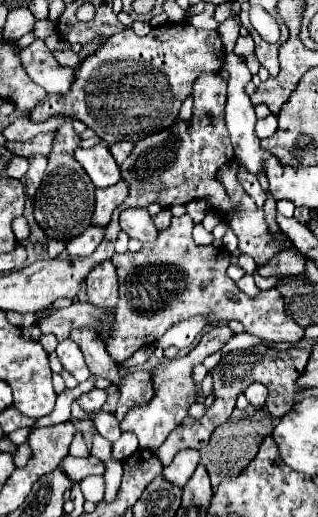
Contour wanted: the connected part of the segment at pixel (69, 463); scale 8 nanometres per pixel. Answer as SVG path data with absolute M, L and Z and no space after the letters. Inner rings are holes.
M65 456L63 462L59 464L59 470L63 470L63 474L67 474L69 478L73 478L73 482L83 480L89 474L97 474L101 476L105 466L99 458L89 456L89 458L73 458L73 456Z

